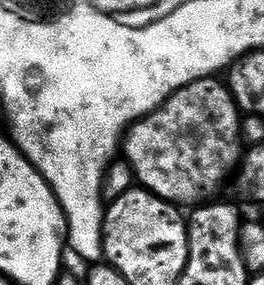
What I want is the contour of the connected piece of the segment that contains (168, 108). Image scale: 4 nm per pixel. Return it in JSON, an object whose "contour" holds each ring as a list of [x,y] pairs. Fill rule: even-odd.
{"contour":[[[207,78],[192,82],[186,88],[180,88],[171,96],[167,96],[151,111],[150,115],[126,129],[125,137],[120,145],[124,158],[130,163],[135,181],[148,192],[161,200],[172,204],[186,206],[189,200],[197,196],[206,196],[218,188],[218,183],[235,171],[236,165],[244,155],[242,138],[243,113],[221,79]]]}

